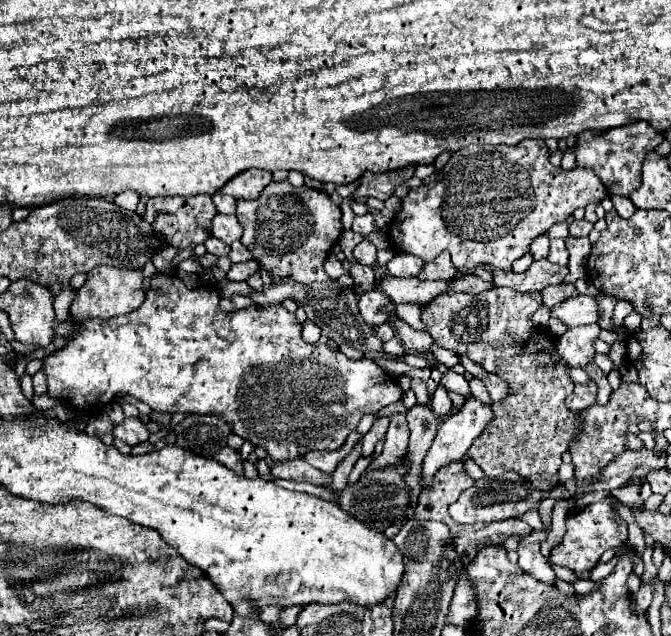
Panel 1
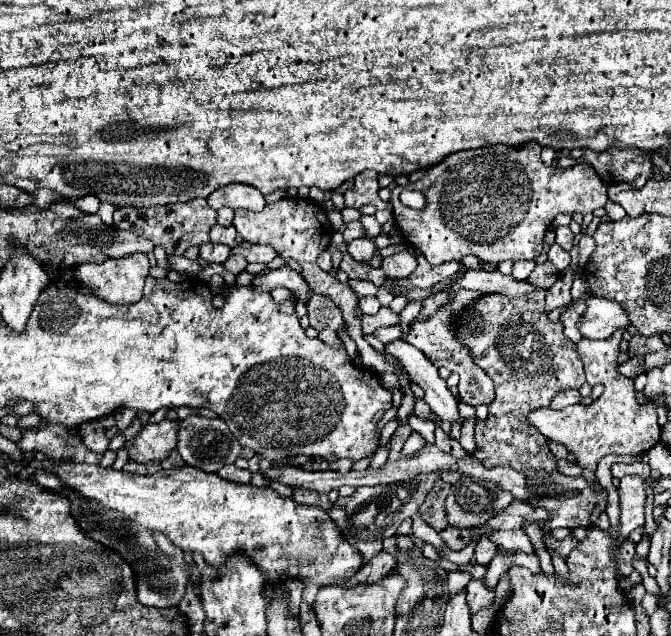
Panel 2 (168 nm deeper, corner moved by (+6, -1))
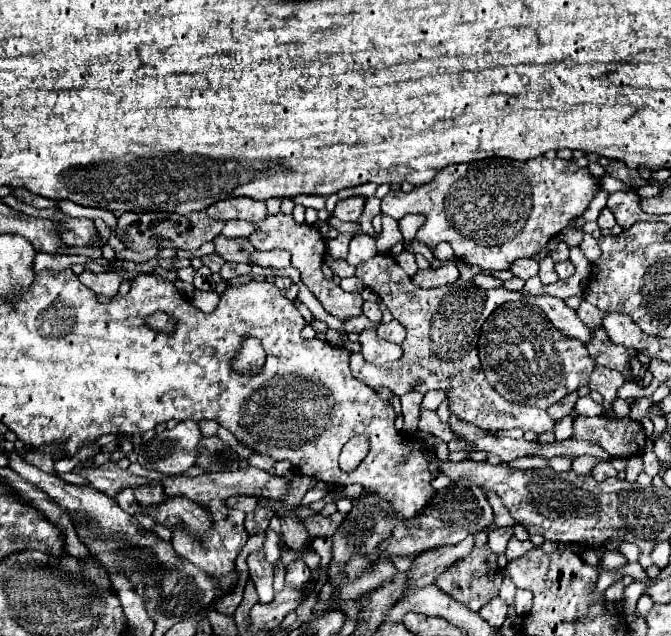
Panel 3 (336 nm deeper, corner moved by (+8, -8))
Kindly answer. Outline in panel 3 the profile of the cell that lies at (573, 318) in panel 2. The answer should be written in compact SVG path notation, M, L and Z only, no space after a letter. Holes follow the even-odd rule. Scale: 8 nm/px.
M591 328L591 340L587 342L587 350L597 364L615 368L619 372L623 372L629 366L631 356L637 354L635 350L607 342L607 334L603 332L603 328Z

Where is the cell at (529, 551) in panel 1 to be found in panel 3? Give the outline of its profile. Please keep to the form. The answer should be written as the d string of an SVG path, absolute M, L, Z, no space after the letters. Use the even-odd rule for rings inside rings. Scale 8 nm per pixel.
M505 526L505 528L497 528L497 530L489 532L489 542L487 542L487 546L499 556L499 554L505 552L507 542L509 542L511 538L513 538L513 528L509 528L509 526Z

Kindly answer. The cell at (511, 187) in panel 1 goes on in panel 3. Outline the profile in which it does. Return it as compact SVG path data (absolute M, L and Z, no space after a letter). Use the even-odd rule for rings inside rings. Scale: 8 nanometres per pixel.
M537 156L533 160L511 160L511 158L487 158L471 164L457 164L443 168L429 184L421 184L411 192L391 190L381 200L381 212L399 220L403 214L425 214L427 222L415 234L417 242L427 244L435 250L439 242L449 242L455 256L463 262L487 268L487 270L509 270L517 258L533 258L539 254L549 238L557 236L573 218L579 218L589 202L599 192L597 178L587 168L579 168L573 160L547 160Z

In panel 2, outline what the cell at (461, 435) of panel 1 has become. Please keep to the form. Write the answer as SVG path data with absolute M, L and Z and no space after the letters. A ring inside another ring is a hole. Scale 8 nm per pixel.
M437 473L431 475L417 475L413 481L397 481L385 483L375 487L359 487L351 497L339 497L329 511L329 517L337 527L341 527L341 535L363 553L363 565L381 551L381 543L385 537L395 535L397 527L407 519L413 517L419 505L425 501L429 489L439 479Z

